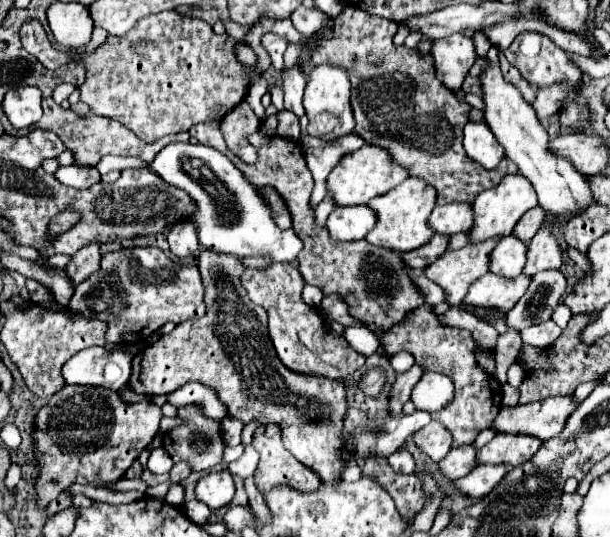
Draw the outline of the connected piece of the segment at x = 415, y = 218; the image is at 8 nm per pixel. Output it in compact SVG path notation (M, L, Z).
M406 179L386 195L370 199L366 205L376 213L376 225L366 235L366 241L370 241L372 245L404 253L426 245L426 241L430 241L430 235L434 235L426 225L426 217L430 217L436 205L436 197L434 189L430 189L430 185L426 185L424 181Z

